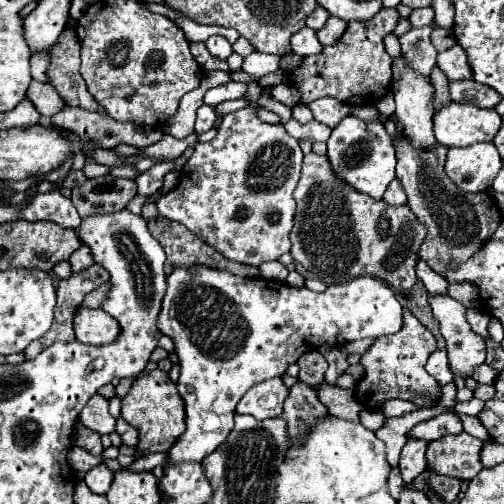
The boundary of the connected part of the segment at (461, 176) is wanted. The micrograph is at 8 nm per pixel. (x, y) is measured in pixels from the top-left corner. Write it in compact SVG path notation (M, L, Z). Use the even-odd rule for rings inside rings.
M479 142L469 148L451 148L445 172L463 192L487 190L501 170L501 156L491 142Z

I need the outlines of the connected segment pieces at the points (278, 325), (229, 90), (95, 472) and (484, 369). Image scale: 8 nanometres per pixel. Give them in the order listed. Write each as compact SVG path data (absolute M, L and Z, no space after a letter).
M195 266L189 270L175 270L167 278L167 292L159 312L159 330L175 344L181 374L177 390L185 402L187 430L175 440L167 452L163 468L183 462L203 462L217 446L225 442L233 428L235 406L253 384L273 376L285 374L287 366L297 362L301 354L319 350L321 346L343 346L359 338L379 338L399 332L403 324L403 308L393 288L373 276L359 276L345 284L327 286L325 292L311 292L309 288L289 286L285 282L269 282L263 278L241 278L225 270Z
M227 82L227 84L223 84L223 86L217 86L217 88L207 90L207 94L205 94L205 104L217 106L219 102L225 102L225 100L243 98L245 92L247 92L247 84L243 84L243 82Z
M97 464L95 468L91 468L85 474L85 484L89 486L91 492L95 494L107 494L107 490L111 488L113 482L113 472L109 472L109 468L105 464Z
M481 364L481 366L479 366L479 372L477 372L473 378L475 378L479 384L493 384L495 376L497 376L497 372L495 372L493 368L489 368L487 364Z

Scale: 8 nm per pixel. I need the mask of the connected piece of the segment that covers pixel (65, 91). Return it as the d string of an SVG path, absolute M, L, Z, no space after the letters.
M67 28L57 44L51 46L51 66L47 70L51 86L63 96L67 106L77 106L89 112L107 114L103 112L101 104L87 92L85 80L79 74L81 58L79 58L79 40L73 28Z

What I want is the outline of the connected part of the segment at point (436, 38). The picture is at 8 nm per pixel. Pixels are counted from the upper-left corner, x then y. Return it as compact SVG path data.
M437 28L437 30L431 32L431 42L433 42L433 46L435 46L437 52L443 52L443 50L447 50L449 46L455 44L455 38L451 36L451 30Z

